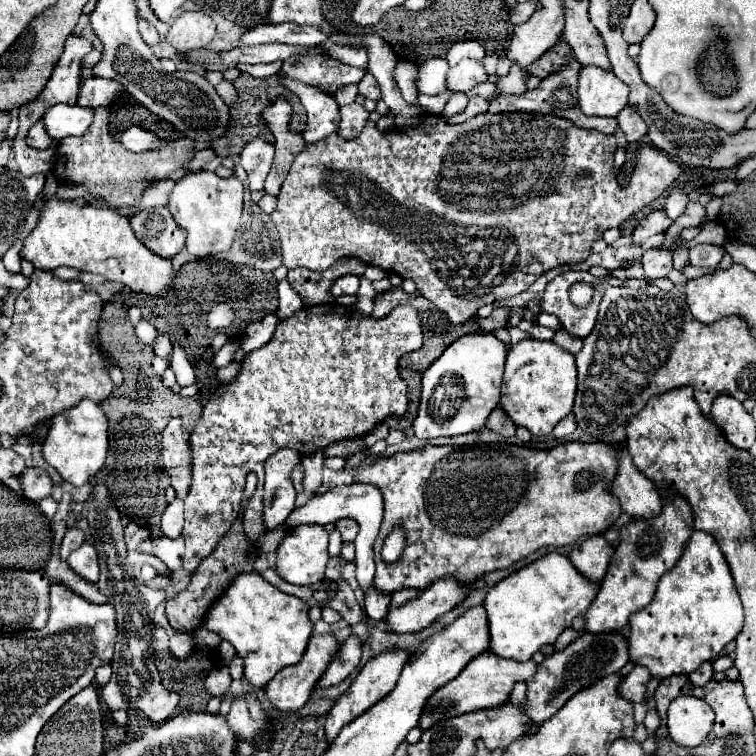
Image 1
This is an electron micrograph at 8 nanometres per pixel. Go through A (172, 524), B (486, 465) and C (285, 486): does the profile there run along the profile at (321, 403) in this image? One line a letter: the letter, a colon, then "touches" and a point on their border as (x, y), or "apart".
A: touches (183, 516)
B: apart
C: touches (282, 448)

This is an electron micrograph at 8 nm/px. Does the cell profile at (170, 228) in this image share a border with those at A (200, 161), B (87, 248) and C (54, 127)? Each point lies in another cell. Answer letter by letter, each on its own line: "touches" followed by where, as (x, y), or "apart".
A: apart
B: touches (144, 244)
C: apart

